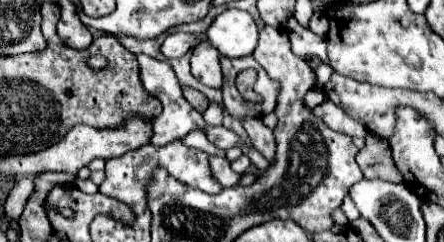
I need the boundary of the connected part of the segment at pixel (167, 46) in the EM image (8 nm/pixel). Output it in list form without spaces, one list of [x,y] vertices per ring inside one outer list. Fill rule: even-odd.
[[[173,33],[167,35],[163,45],[161,45],[161,53],[165,57],[183,57],[195,43],[195,37],[191,33]]]

